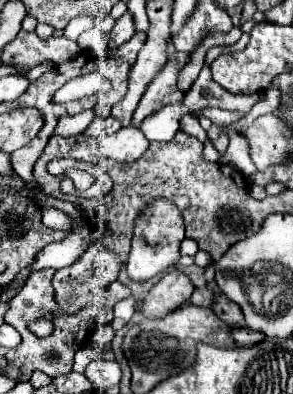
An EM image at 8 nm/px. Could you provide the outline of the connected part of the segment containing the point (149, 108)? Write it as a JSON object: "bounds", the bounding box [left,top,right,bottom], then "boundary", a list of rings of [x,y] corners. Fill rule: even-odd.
{"bounds":[134,52,190,124],"boundary":[[[172,52],[164,68],[156,74],[156,78],[148,84],[136,112],[134,112],[134,124],[140,124],[144,118],[154,114],[156,110],[168,106],[168,104],[180,104],[184,100],[184,94],[178,90],[176,80],[180,70],[188,64],[190,54],[184,52]]]}

